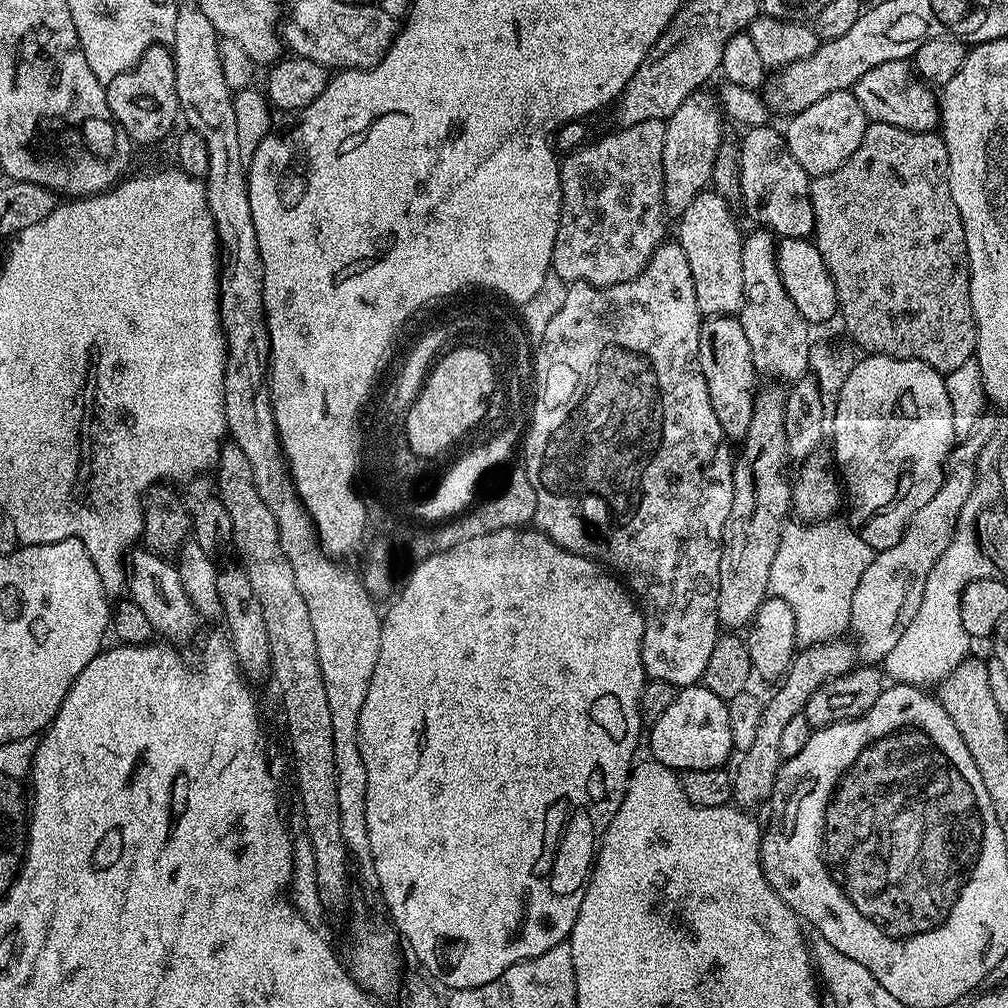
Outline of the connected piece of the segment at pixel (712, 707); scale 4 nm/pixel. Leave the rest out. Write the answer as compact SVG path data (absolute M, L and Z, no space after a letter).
M689 686L679 689L674 698L674 702L670 702L670 706L666 706L666 710L662 710L662 714L650 726L649 734L646 736L646 744L652 747L650 752L651 759L662 762L666 767L673 770L710 770L711 768L723 768L729 762L728 755L733 755L734 749L732 739L730 738L730 714L725 700L718 698L718 694L710 694L710 690L703 686Z

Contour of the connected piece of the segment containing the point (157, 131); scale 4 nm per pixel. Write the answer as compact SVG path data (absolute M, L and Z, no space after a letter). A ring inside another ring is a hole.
M152 44L142 54L142 58L130 70L118 74L105 87L106 102L116 124L128 135L133 145L156 144L168 136L181 115L176 79L174 78L174 58L171 47Z

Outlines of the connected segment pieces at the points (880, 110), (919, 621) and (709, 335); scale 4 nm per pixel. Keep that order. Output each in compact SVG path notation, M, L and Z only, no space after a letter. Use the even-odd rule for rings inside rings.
M903 60L882 62L882 66L866 70L866 74L858 78L854 91L869 121L905 128L911 132L930 132L939 125L940 105L937 93L932 93L935 91L927 83L917 82L913 69Z
M968 518L960 519L956 523L956 533L952 535L950 546L946 546L942 558L938 558L938 562L934 562L934 570L930 570L930 574L926 578L926 590L922 590L922 606L918 606L918 614L914 618L914 622L910 622L910 626L906 626L902 638L896 643L894 650L890 650L890 654L886 654L886 658L882 662L884 675L889 681L897 684L915 684L917 686L932 684L931 686L936 686L947 678L963 660L969 659L970 637L966 634L966 626L962 626L960 591L970 582L991 577L993 572L994 565L991 559L980 547L975 523Z
M709 316L700 325L698 338L698 354L700 355L700 369L708 383L710 406L714 406L714 414L729 441L742 442L746 432L750 430L750 418L754 415L754 402L758 391L758 373L754 366L754 358L750 354L750 342L746 342L746 330L742 330L736 316Z

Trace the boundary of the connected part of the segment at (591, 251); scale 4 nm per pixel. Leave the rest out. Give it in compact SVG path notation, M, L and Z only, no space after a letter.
M647 120L646 122L638 122L629 128L617 127L615 131L610 133L609 136L602 137L601 140L594 141L595 139L593 139L591 142L585 143L576 151L567 153L559 161L560 225L552 251L551 271L558 278L567 281L569 285L578 283L594 284L598 288L604 288L608 284L621 284L627 280L632 280L647 266L656 247L663 244L666 239L666 233L664 233L666 213L664 210L664 195L662 194L662 186L664 185L662 182L662 142L666 142L666 123L663 120Z

